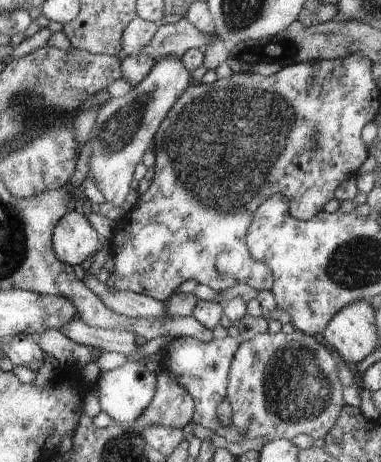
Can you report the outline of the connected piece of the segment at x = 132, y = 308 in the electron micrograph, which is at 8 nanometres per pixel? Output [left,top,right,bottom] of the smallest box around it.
[83,275,169,318]

